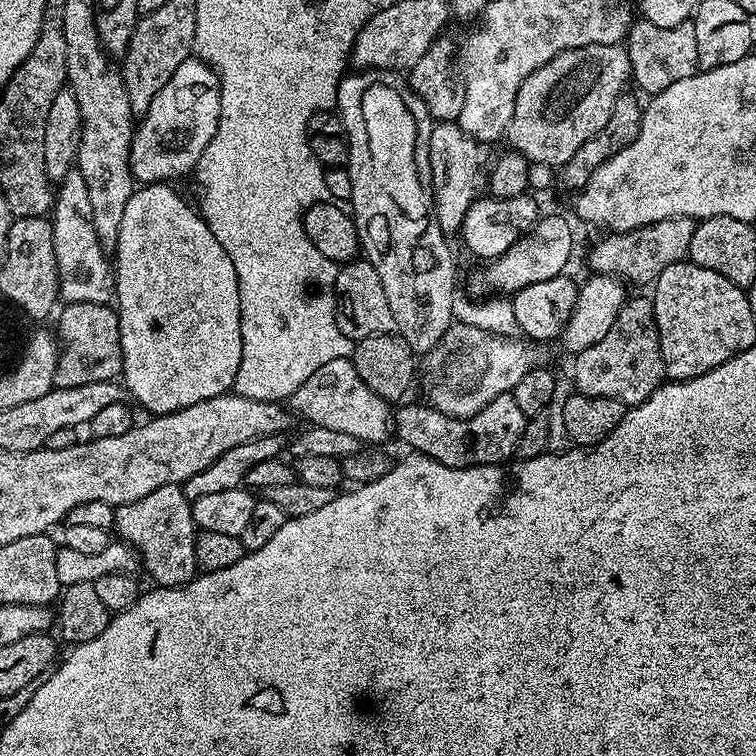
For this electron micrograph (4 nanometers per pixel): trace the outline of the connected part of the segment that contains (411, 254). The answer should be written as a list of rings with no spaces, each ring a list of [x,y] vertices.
[[[369,68],[367,70],[356,70],[345,75],[341,79],[336,91],[335,111],[338,113],[341,122],[344,124],[344,134],[348,138],[348,154],[346,167],[350,174],[353,193],[360,196],[360,216],[362,223],[359,225],[360,242],[362,245],[363,259],[368,260],[378,270],[378,278],[382,278],[382,290],[386,290],[386,298],[390,301],[390,310],[394,314],[396,332],[406,340],[416,354],[422,352],[431,353],[441,338],[446,334],[449,326],[453,324],[452,297],[457,295],[456,288],[456,260],[452,257],[452,248],[448,245],[449,237],[438,224],[436,211],[434,210],[434,198],[432,197],[432,179],[430,178],[430,134],[434,123],[432,115],[428,113],[426,102],[418,93],[413,90],[412,85],[399,71],[391,68]]]

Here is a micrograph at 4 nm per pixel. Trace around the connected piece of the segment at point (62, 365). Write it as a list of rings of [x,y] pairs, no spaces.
[[[94,302],[65,303],[63,307],[59,309],[60,357],[54,370],[55,387],[90,386],[90,382],[115,381],[124,371],[120,317],[117,309]]]

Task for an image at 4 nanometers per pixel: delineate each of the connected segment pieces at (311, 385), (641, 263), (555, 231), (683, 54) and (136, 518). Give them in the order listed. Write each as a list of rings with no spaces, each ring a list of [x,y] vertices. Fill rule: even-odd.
[[[343,356],[325,362],[298,386],[290,398],[293,413],[308,419],[312,426],[326,426],[326,430],[342,430],[342,434],[354,434],[365,445],[380,446],[394,428],[394,408],[389,401],[375,393],[362,380],[352,358]],[[296,411],[296,412],[295,412]]]
[[[671,216],[665,220],[659,220],[653,224],[647,224],[641,228],[635,228],[629,232],[614,232],[605,235],[605,240],[600,240],[588,252],[588,264],[592,267],[591,271],[596,274],[611,274],[623,278],[625,281],[633,280],[636,284],[655,285],[658,274],[666,270],[666,266],[677,264],[679,260],[687,257],[690,250],[690,238],[694,238],[694,230],[697,221],[690,216]]]
[[[541,215],[529,232],[496,260],[487,261],[484,280],[496,294],[515,294],[534,282],[546,282],[561,275],[572,256],[572,224],[564,216]]]
[[[636,18],[628,30],[626,47],[630,66],[631,79],[649,97],[657,96],[666,86],[674,86],[674,82],[682,82],[682,78],[690,78],[700,68],[698,62],[698,41],[694,39],[694,26],[685,22],[673,28],[654,26],[654,22]]]
[[[179,484],[158,486],[158,490],[150,490],[150,494],[138,498],[134,502],[121,504],[116,508],[115,535],[117,532],[120,535],[117,537],[138,553],[139,563],[143,568],[145,566],[149,574],[156,579],[155,583],[166,588],[177,588],[180,584],[188,584],[198,575],[194,558],[197,531],[192,517],[192,501],[186,498],[184,489]]]

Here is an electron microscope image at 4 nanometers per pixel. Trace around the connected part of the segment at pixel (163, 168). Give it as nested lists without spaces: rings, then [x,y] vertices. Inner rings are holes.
[[[189,58],[182,62],[135,125],[130,150],[133,177],[146,185],[172,182],[175,176],[187,172],[189,175],[199,164],[206,146],[210,146],[214,130],[218,130],[221,110],[220,77],[203,60]]]

